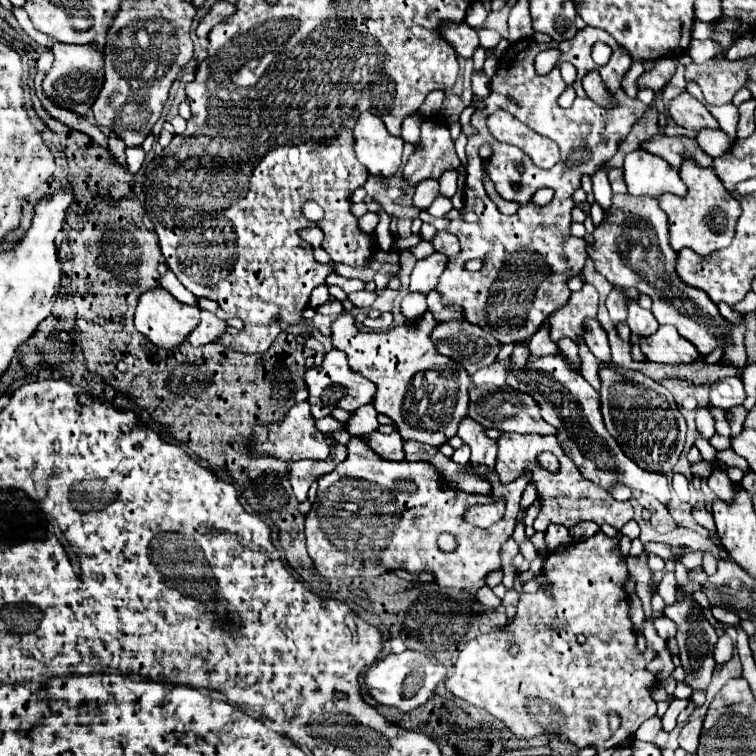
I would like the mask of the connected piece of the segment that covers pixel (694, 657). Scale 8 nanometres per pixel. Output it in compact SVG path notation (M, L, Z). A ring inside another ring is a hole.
M688 597L682 603L674 603L674 605L666 607L664 615L670 617L678 625L676 643L678 643L678 649L680 649L682 667L686 671L684 683L688 687L692 687L692 691L706 691L708 685L710 685L710 677L714 673L714 667L716 667L716 661L712 657L712 649L718 641L718 635L716 635L714 627L700 615L700 607L694 605L692 601L688 601Z

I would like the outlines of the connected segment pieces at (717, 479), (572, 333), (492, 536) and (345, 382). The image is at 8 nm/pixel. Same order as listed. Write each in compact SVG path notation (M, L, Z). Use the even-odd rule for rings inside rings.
M714 461L712 463L712 475L708 477L708 487L716 493L716 497L724 503L732 503L734 501L734 491L736 485L728 479L727 466L722 461Z
M584 283L582 291L572 293L570 301L550 317L550 339L554 343L558 343L562 337L572 341L580 339L586 331L586 319L596 319L596 311L598 291L590 283Z
M350 437L346 449L348 457L336 467L336 471L330 471L328 475L322 475L318 479L318 497L312 503L310 513L306 515L304 533L308 543L308 555L314 561L316 571L322 577L330 579L356 577L362 575L364 569L402 569L408 573L430 571L440 589L452 589L462 593L464 595L462 601L474 599L476 591L484 585L484 577L490 571L500 569L500 547L512 535L512 533L496 533L496 529L492 533L490 531L476 533L476 527L464 523L464 511L470 505L490 503L492 497L468 495L464 491L444 487L440 483L440 475L430 463L384 461L360 437ZM446 531L452 533L458 541L452 553L442 553L436 545L438 535Z
M332 349L330 353L326 353L320 367L308 369L304 373L304 381L306 381L306 387L308 387L308 403L312 407L314 419L322 419L322 417L330 415L330 411L334 411L336 407L342 407L342 409L354 413L358 407L372 403L372 397L376 393L374 383L370 383L362 375L350 371L346 355L342 355L338 349Z

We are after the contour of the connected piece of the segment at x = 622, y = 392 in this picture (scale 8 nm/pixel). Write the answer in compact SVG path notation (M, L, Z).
M614 363L600 365L602 379L602 415L610 435L620 443L624 455L628 455L638 467L654 473L668 475L676 465L686 443L686 421L680 413L672 393L650 377L622 369Z

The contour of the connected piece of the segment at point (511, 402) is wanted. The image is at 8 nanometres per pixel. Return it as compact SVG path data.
M472 387L470 391L470 405L468 405L468 417L476 419L482 427L494 427L498 431L514 431L514 433L540 433L540 435L554 435L556 427L548 425L540 417L538 405L530 399L530 395L518 393L512 387L498 387L490 391L488 387Z

